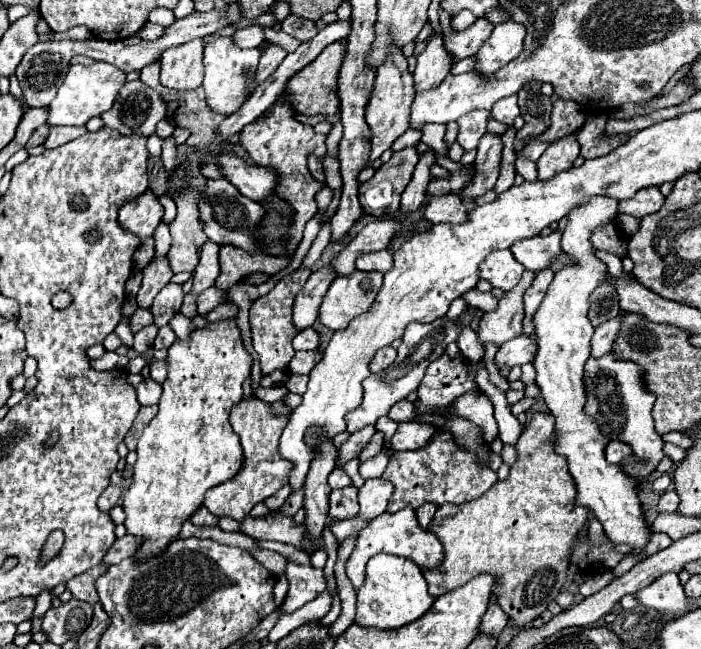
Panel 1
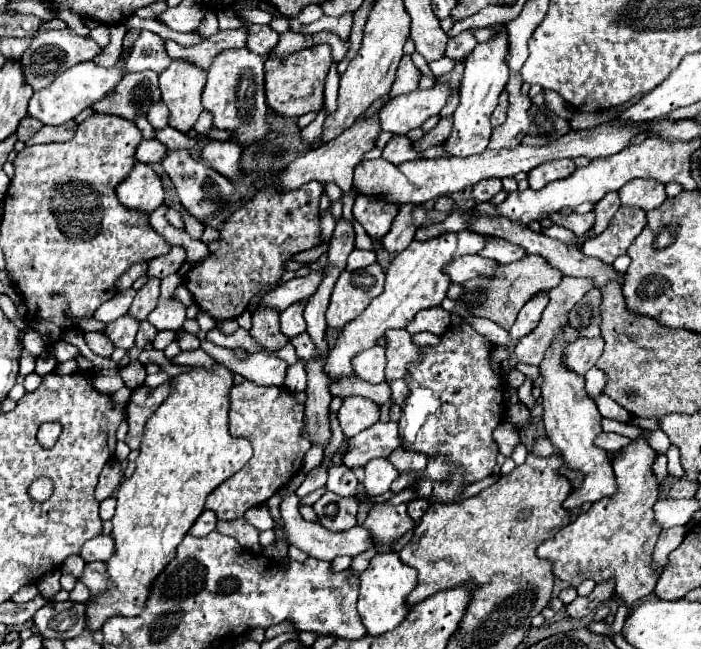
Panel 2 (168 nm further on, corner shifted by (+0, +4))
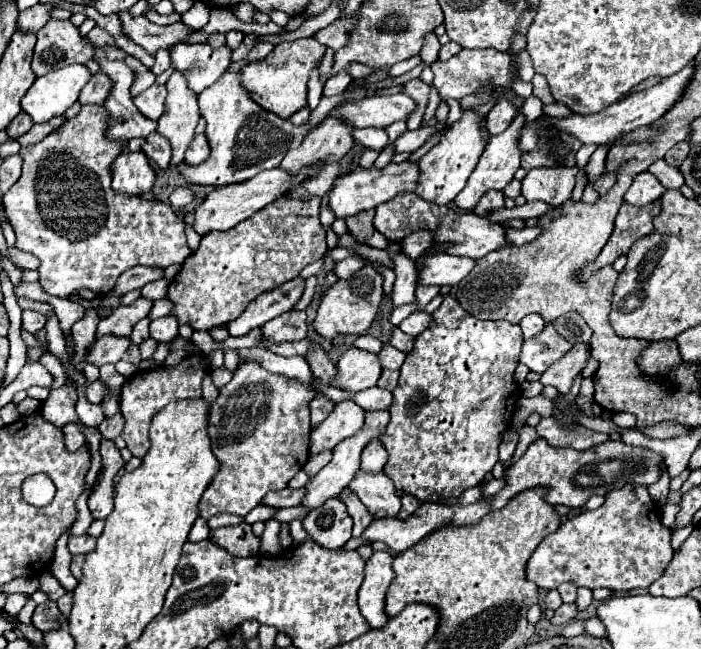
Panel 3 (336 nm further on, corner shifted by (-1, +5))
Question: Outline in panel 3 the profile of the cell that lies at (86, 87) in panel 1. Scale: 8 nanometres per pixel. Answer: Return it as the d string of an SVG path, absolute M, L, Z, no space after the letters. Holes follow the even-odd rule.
M83 64L45 74L37 78L31 90L23 96L21 108L37 124L43 124L55 116L63 116L65 110L79 100L79 94L91 76L93 74Z

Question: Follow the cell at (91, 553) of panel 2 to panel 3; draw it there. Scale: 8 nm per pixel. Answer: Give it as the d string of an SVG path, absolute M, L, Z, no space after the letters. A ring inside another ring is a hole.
M89 534L73 536L73 538L69 538L67 548L69 548L71 554L89 554L91 550L95 550L95 542L97 540L93 536L89 536Z

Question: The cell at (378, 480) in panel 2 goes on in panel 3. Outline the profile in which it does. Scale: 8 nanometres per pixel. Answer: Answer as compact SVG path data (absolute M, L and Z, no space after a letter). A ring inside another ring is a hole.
M377 440L367 444L367 448L361 454L361 470L375 474L375 472L383 472L385 464L387 464L387 452L385 452L383 444Z

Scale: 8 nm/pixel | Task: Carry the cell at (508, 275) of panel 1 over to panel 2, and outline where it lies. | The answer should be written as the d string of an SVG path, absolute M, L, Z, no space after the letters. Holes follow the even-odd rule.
M462 255L452 259L446 267L444 273L450 277L452 283L464 283L468 279L472 279L474 275L490 275L490 271L494 271L494 267L498 267L498 263L480 257L480 255Z

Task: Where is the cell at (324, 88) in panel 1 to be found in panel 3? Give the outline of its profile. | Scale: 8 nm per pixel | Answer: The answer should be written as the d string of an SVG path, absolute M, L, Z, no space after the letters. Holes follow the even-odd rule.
M301 38L295 42L277 44L265 60L247 64L243 72L243 86L251 92L253 100L279 118L291 118L297 110L307 106L307 82L309 74L319 66L327 48L313 38Z

